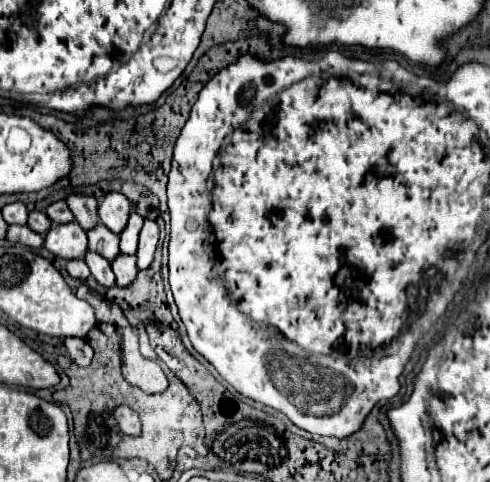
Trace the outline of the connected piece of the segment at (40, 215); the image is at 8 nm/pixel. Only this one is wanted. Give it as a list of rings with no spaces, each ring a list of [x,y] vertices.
[[[31,211],[27,225],[43,237],[47,233],[47,227],[51,227],[51,221],[49,221],[49,217],[43,211]]]

